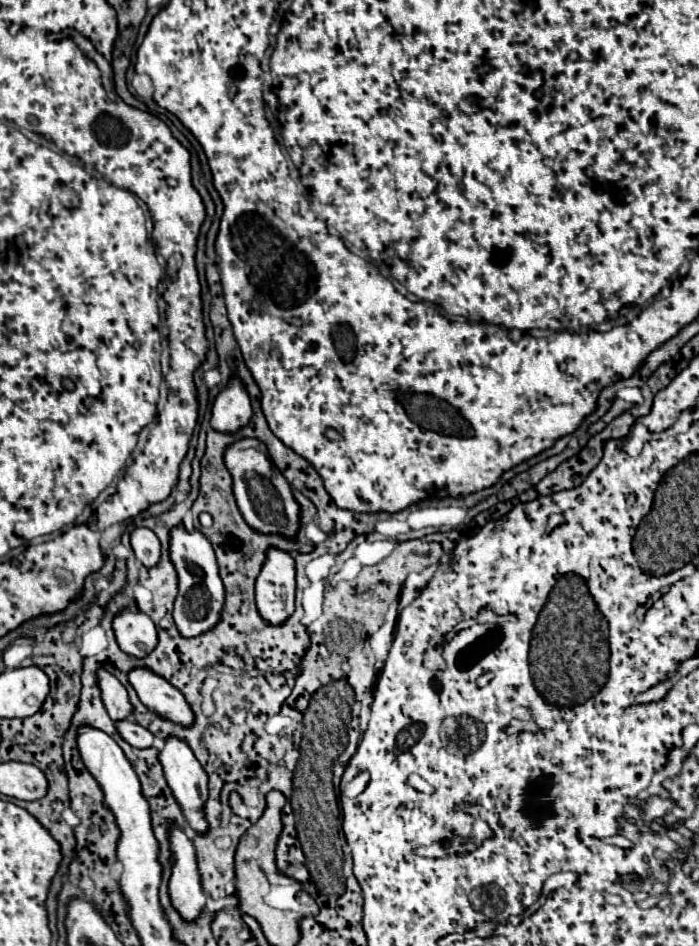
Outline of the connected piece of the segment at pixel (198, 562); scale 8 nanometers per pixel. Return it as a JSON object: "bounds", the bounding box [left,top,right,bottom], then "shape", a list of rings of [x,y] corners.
{"bounds":[171,527,225,637],"shape":[[[175,527],[171,531],[171,561],[179,575],[179,595],[175,601],[175,625],[183,637],[197,637],[213,627],[221,619],[221,607],[225,605],[225,587],[219,577],[219,567],[211,543],[199,531],[187,531]]]}

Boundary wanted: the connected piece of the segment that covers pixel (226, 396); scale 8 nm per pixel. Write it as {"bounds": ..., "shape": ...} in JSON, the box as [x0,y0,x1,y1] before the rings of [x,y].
{"bounds":[211,379,251,433],"shape":[[[231,379],[227,389],[219,393],[213,405],[213,415],[211,415],[211,427],[215,431],[225,431],[225,433],[237,433],[241,427],[245,427],[251,419],[251,403],[249,395],[243,389],[239,379]]]}

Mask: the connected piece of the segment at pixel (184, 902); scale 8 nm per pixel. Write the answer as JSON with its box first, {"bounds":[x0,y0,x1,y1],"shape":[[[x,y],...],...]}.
{"bounds":[169,827,205,921],"shape":[[[171,827],[169,839],[175,857],[173,875],[169,881],[169,895],[175,909],[183,915],[183,919],[193,921],[205,907],[205,895],[201,891],[193,843],[179,827]]]}

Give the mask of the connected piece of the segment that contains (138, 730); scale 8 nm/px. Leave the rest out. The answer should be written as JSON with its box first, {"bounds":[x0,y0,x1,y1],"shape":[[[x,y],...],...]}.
{"bounds":[115,719,153,749],"shape":[[[129,719],[121,721],[121,723],[115,723],[117,725],[117,731],[119,735],[133,747],[137,749],[149,749],[153,747],[153,733],[149,733],[145,727],[141,727],[139,723],[133,723]]]}

